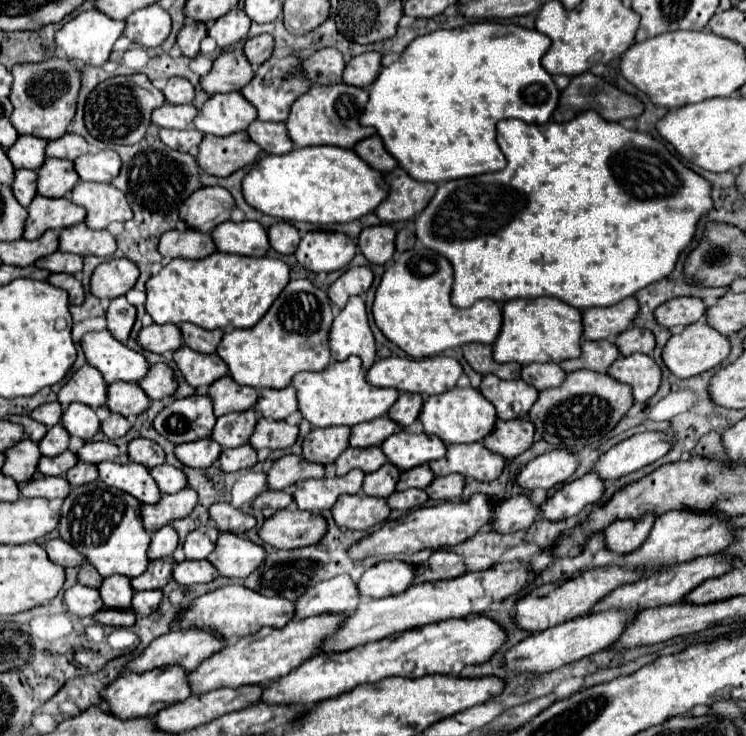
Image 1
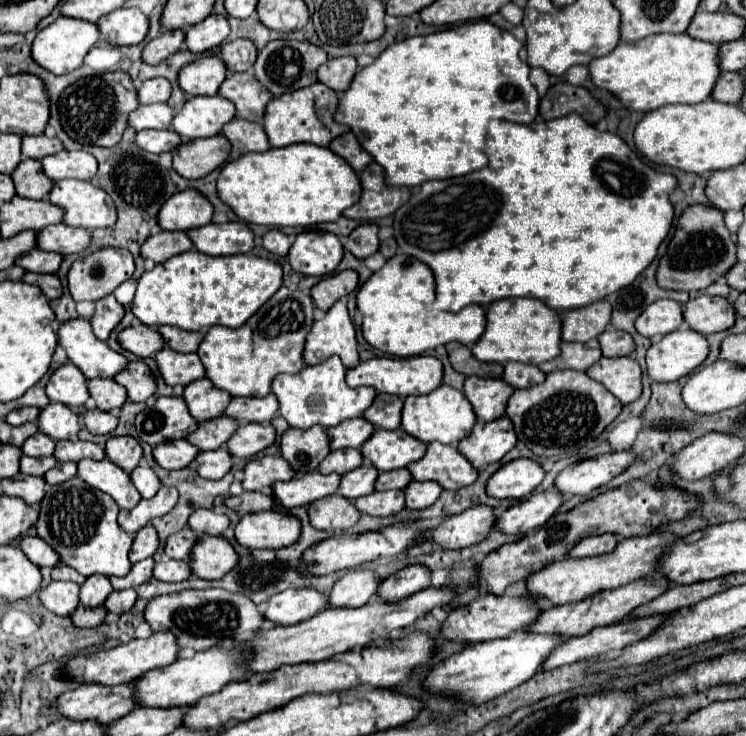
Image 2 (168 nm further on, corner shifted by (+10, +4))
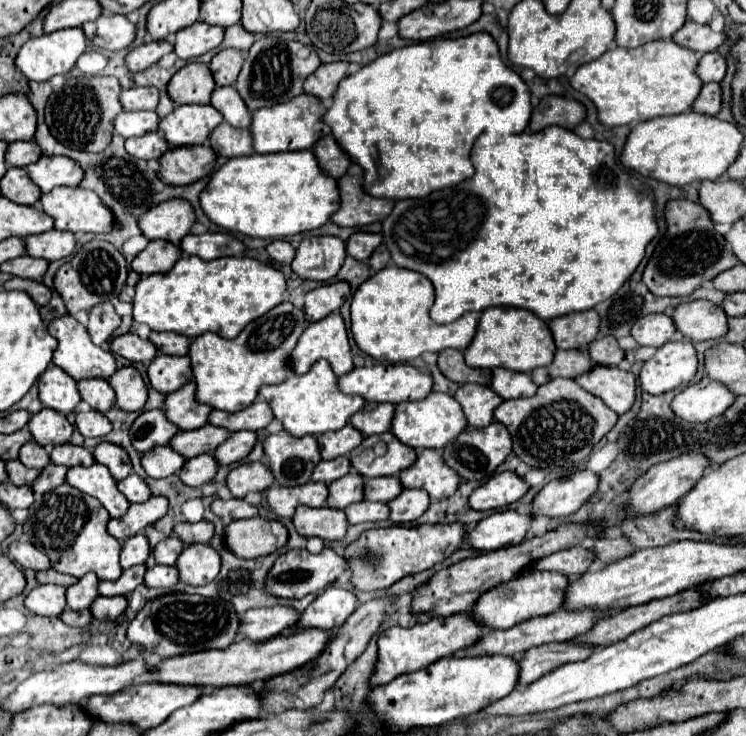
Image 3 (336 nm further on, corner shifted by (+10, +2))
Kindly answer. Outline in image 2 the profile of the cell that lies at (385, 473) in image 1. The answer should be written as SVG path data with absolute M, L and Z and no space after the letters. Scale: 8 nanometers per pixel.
M362 464L360 468L348 472L342 476L340 482L340 494L346 496L348 500L356 500L360 496L372 494L374 492L374 482L378 478L376 468L372 468L372 464Z

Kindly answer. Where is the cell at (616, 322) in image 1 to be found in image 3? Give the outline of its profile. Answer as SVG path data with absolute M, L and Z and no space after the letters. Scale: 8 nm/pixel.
M586 310L580 314L568 314L564 318L554 318L548 322L556 348L562 350L584 350L596 338L600 318L596 310Z

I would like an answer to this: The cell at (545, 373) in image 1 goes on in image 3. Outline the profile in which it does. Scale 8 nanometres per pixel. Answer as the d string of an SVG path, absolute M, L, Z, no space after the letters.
M494 368L490 388L496 390L496 394L500 394L500 398L512 400L512 398L528 398L528 396L536 394L538 386L530 380L528 374L512 372L506 368Z

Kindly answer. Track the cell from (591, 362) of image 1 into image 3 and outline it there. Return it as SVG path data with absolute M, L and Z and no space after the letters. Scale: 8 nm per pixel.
M556 350L554 360L550 366L536 368L530 378L536 386L542 386L548 382L548 378L576 378L592 368L592 360L588 356L588 350Z

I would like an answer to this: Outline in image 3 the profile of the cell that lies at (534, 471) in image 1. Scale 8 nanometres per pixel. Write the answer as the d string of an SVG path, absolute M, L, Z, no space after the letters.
M514 472L494 474L486 484L478 486L470 498L468 506L472 510L500 510L508 504L520 500L528 490L528 484Z

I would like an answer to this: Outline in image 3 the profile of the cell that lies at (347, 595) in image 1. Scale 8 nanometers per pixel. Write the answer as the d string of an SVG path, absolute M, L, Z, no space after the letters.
M272 606L272 608L256 608L248 610L240 618L240 630L238 634L246 636L248 640L262 642L272 636L282 634L284 630L292 628L298 622L298 612L284 606Z

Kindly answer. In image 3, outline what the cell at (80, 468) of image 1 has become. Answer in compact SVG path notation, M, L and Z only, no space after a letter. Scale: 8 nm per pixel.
M48 464L40 474L38 478L32 482L32 490L36 494L44 494L48 490L54 490L56 486L64 484L66 480L66 466L56 466L56 464Z

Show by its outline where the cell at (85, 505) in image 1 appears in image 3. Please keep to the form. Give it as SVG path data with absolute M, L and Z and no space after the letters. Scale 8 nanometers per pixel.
M62 484L52 492L38 496L28 508L22 538L44 552L50 560L50 566L62 574L82 578L84 574L94 572L98 580L116 580L122 574L118 562L122 544L116 538L108 536L108 520L108 512L96 498L82 494L70 484Z

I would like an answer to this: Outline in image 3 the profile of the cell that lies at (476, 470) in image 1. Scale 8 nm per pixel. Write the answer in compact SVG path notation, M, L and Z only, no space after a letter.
M420 450L416 462L398 478L404 488L424 488L432 500L450 498L460 482L460 476L442 462L436 450Z

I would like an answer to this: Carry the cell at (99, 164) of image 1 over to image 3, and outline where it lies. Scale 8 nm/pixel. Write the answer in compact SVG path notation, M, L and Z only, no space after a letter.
M42 156L38 162L26 166L26 172L42 192L50 192L56 186L78 186L84 178L80 164L66 156Z

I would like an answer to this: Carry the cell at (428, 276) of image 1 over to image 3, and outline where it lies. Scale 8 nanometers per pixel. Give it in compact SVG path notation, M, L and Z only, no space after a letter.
M394 264L376 272L356 290L350 306L350 330L358 348L380 362L408 362L424 352L440 352L446 348L464 350L478 326L476 314L464 314L456 322L438 326L430 320L432 282L420 272L404 270Z

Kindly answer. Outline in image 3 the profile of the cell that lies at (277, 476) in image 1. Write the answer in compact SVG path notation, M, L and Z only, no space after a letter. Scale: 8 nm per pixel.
M248 462L240 464L238 468L230 470L226 476L226 486L234 498L244 498L250 490L266 490L274 482L272 472L262 462Z

